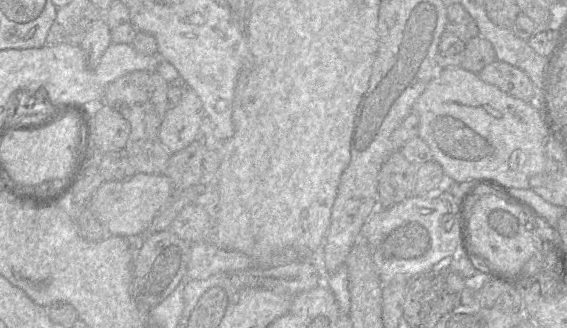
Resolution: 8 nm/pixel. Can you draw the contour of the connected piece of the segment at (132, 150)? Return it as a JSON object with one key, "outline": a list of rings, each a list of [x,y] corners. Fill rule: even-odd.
{"outline":[[[137,70],[112,81],[104,91],[101,103],[120,112],[130,123],[131,130],[124,149],[137,172],[160,174],[168,165],[171,154],[159,138],[160,125],[169,108],[168,83],[156,71]]]}

